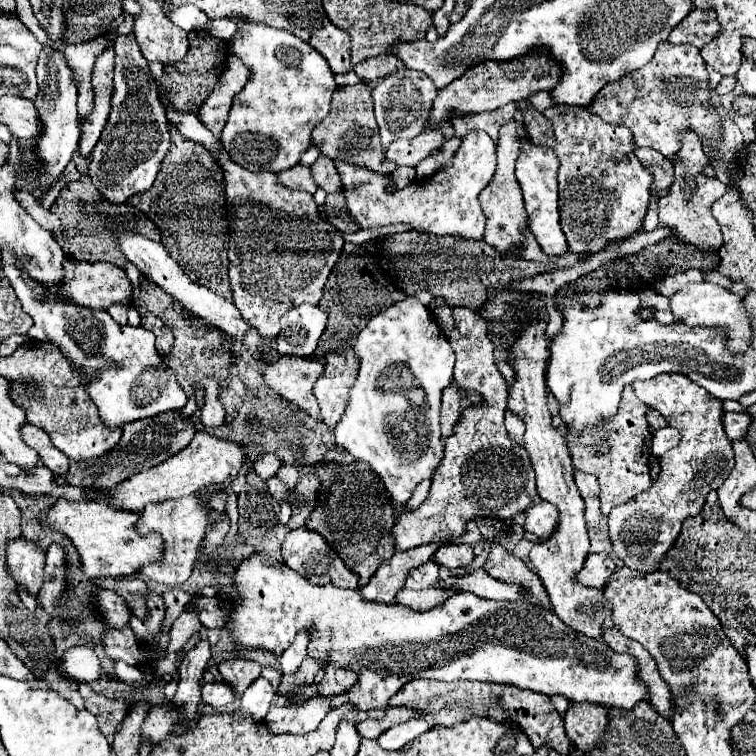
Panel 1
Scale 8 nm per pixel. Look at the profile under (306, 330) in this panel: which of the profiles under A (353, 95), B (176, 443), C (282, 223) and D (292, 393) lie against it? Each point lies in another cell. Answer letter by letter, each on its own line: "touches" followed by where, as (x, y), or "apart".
A: apart
B: apart
C: touches (289, 310)
D: touches (296, 356)

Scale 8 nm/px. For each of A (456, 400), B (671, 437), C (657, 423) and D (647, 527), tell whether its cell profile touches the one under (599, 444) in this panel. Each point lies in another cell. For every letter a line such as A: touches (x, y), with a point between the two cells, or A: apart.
A: apart
B: touches (650, 446)
C: touches (646, 416)
D: touches (630, 498)

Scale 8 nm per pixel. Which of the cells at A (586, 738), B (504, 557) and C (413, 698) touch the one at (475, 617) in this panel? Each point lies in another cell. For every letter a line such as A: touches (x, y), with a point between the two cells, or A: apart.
A: touches (589, 702)
B: touches (538, 606)
C: touches (467, 680)

